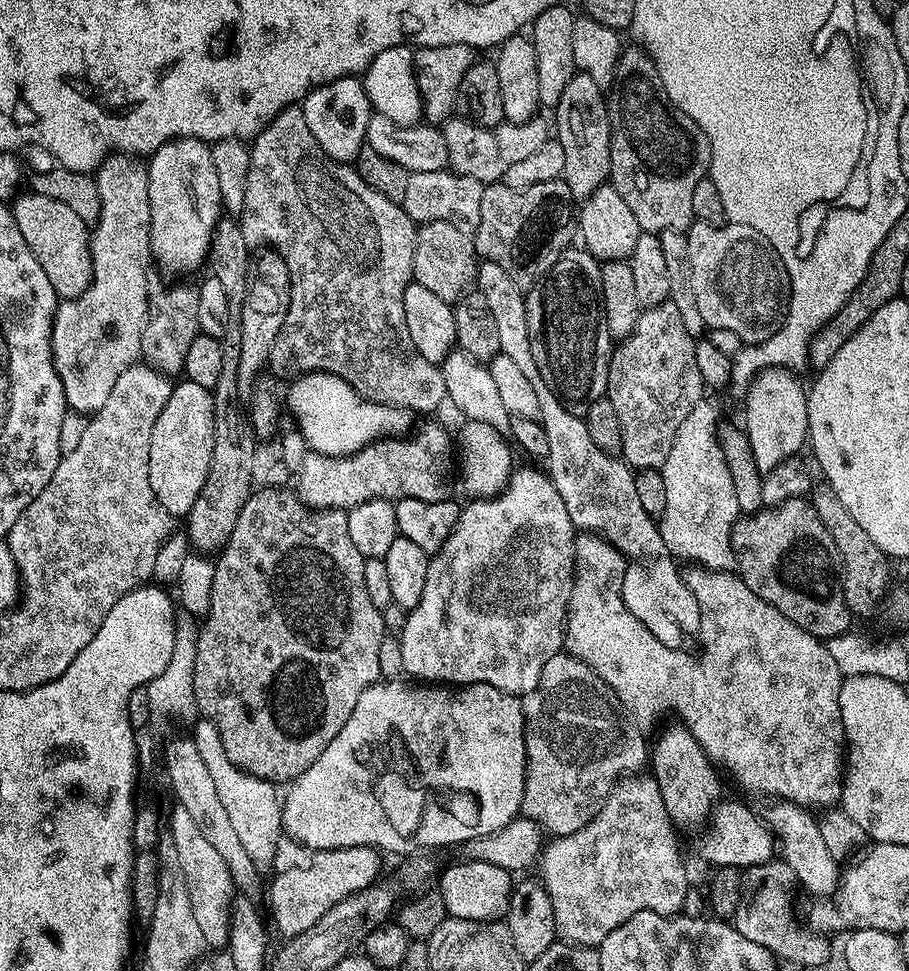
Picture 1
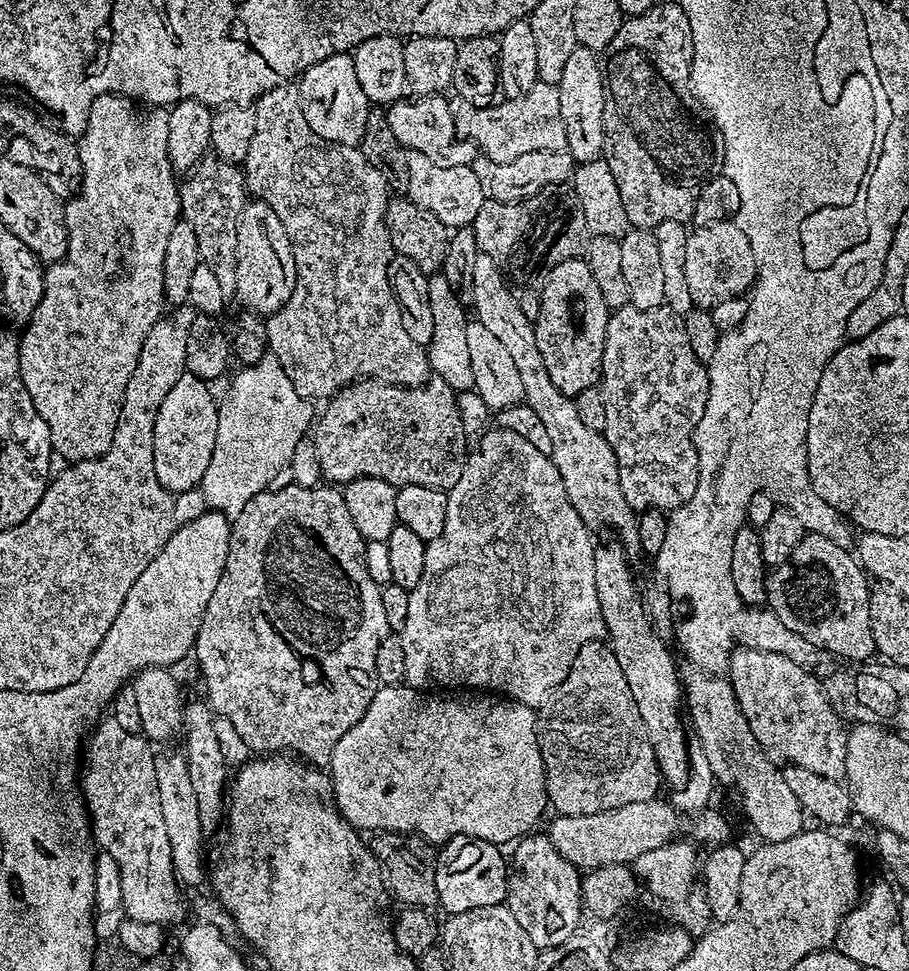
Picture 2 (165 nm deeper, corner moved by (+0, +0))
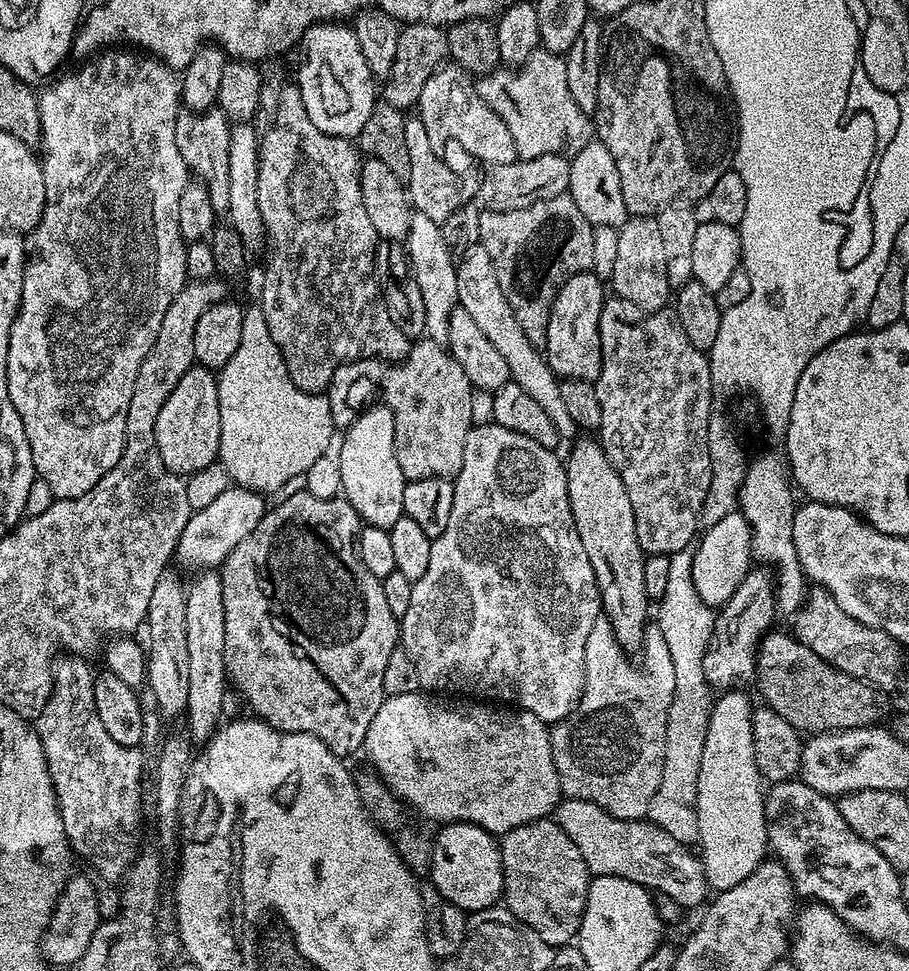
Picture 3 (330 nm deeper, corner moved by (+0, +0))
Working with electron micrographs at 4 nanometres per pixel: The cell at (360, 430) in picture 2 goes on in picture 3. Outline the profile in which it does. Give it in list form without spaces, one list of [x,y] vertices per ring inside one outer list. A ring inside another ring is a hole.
[[[420,338],[399,362],[355,360],[338,366],[332,383],[326,389],[337,429],[349,428],[356,421],[369,403],[367,400],[372,396],[372,388],[380,391],[384,399],[381,401],[394,414],[394,446],[405,481],[457,476],[462,470],[462,454],[466,454],[466,434],[474,427],[474,389],[470,378],[466,378],[466,370],[458,366],[447,347],[435,340]]]

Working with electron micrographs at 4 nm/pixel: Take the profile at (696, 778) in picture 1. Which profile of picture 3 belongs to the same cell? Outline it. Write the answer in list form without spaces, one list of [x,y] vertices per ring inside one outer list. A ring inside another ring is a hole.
[[[577,439],[577,444],[569,450],[564,470],[568,479],[570,514],[574,514],[574,526],[578,530],[578,538],[582,538],[582,550],[586,550],[590,566],[594,566],[602,614],[607,617],[610,626],[614,626],[614,638],[618,638],[624,651],[636,654],[644,647],[644,630],[650,624],[650,601],[646,594],[646,577],[642,574],[646,553],[638,542],[638,530],[634,530],[634,506],[630,506],[630,494],[626,494],[626,486],[622,486],[622,478],[618,470],[614,470],[610,458],[606,458],[599,439],[579,440]]]

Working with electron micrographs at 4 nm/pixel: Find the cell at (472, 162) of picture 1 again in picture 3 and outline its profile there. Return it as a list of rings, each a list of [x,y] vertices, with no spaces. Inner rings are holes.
[[[538,47],[534,50],[534,54],[530,54],[530,58],[526,58],[524,64],[501,66],[489,76],[479,77],[476,80],[476,89],[482,102],[486,102],[486,106],[490,106],[490,110],[494,110],[498,118],[502,118],[502,122],[506,122],[506,130],[510,130],[510,138],[514,138],[519,159],[542,158],[546,154],[571,158],[594,138],[593,117],[583,112],[578,102],[574,102],[570,86],[566,82],[566,62],[561,53]]]

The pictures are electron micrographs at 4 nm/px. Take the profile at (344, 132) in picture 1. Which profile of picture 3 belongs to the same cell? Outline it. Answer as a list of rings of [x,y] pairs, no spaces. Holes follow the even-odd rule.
[[[325,22],[315,24],[306,30],[298,45],[300,52],[300,69],[296,72],[294,83],[302,94],[302,106],[306,106],[306,114],[310,114],[310,122],[331,136],[345,138],[359,137],[362,126],[366,126],[366,118],[370,118],[370,110],[374,110],[378,99],[378,84],[372,75],[370,66],[366,66],[366,58],[362,58],[362,50],[358,47],[358,38],[351,27],[344,22]]]

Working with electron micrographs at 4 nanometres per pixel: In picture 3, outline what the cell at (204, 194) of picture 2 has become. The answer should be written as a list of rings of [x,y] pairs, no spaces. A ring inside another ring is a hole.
[[[218,106],[204,112],[182,110],[174,122],[174,142],[178,142],[178,154],[182,154],[182,162],[186,162],[189,173],[210,190],[210,206],[218,214],[227,213],[230,206],[231,129],[227,114]]]

